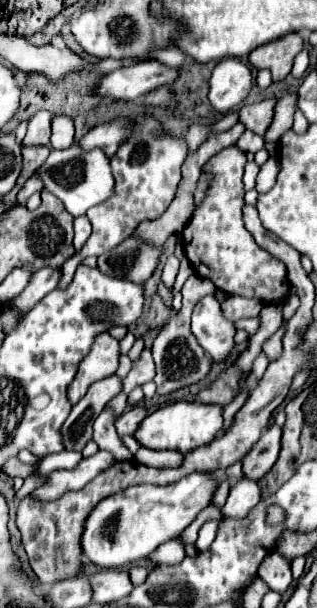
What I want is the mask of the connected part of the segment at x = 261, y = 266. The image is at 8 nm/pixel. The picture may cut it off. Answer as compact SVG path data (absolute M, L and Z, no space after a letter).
M227 147L205 163L205 171L211 171L215 177L211 181L205 201L193 213L191 221L181 233L185 255L191 261L191 267L197 271L197 275L209 279L219 291L227 293L229 297L239 295L263 301L265 305L281 303L287 299L291 291L285 263L261 249L243 225L243 167L245 153L237 147Z

